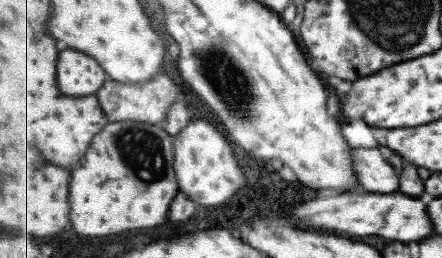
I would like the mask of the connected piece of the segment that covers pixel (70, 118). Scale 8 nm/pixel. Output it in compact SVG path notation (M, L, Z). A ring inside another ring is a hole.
M97 95L88 97L62 97L62 105L56 109L56 115L50 119L40 119L33 123L33 134L38 147L49 163L72 170L72 167L86 155L92 145L92 139L111 123L107 112L100 105Z

